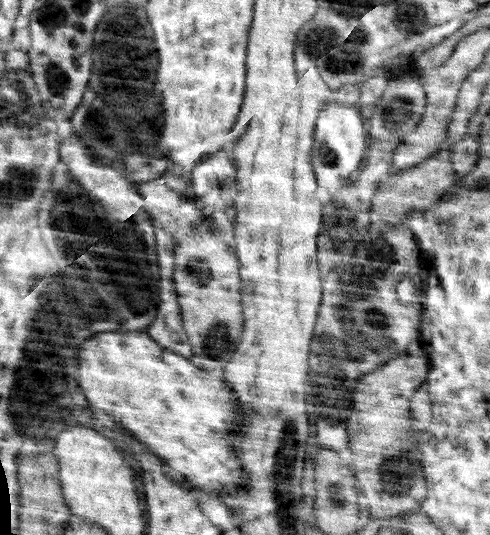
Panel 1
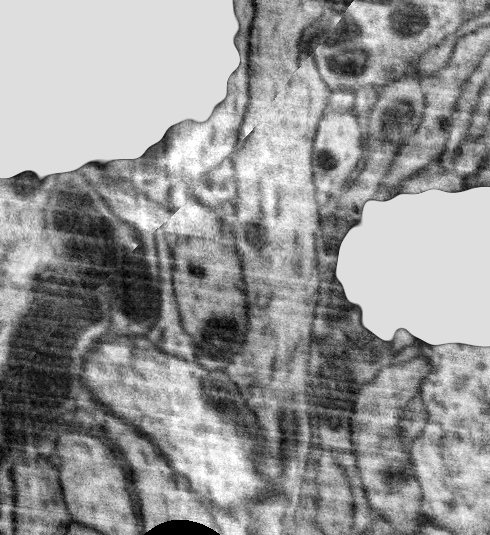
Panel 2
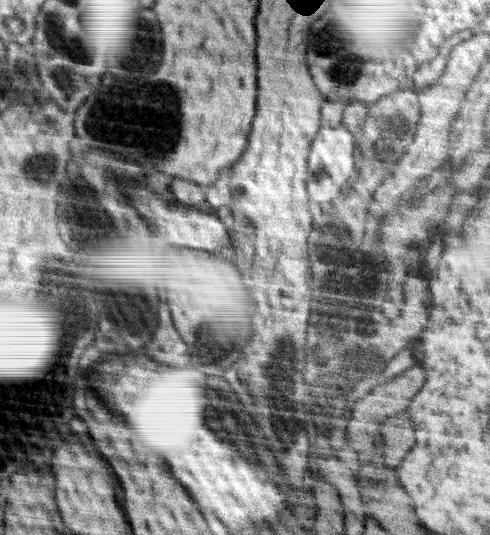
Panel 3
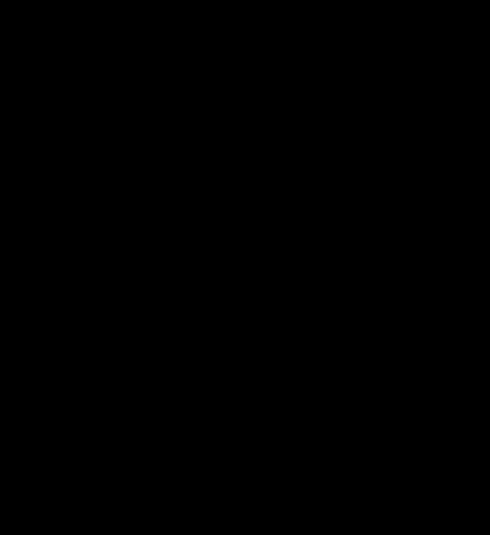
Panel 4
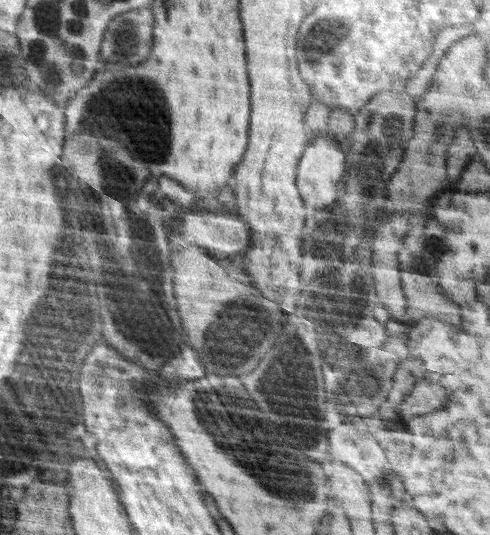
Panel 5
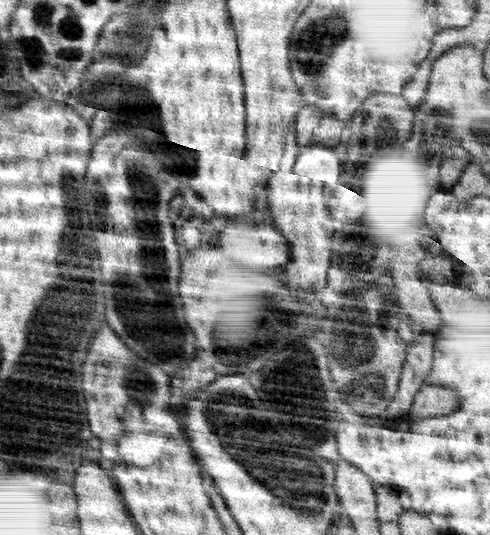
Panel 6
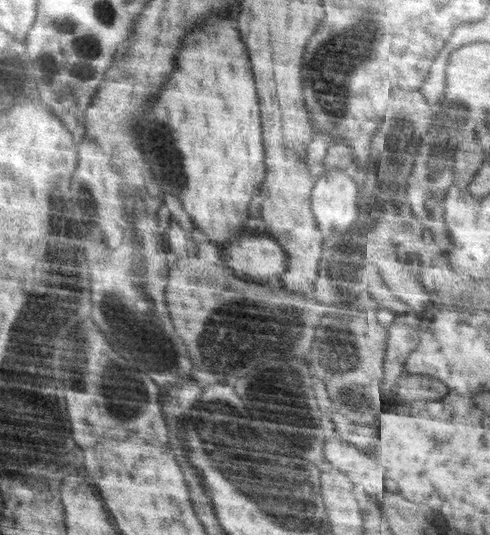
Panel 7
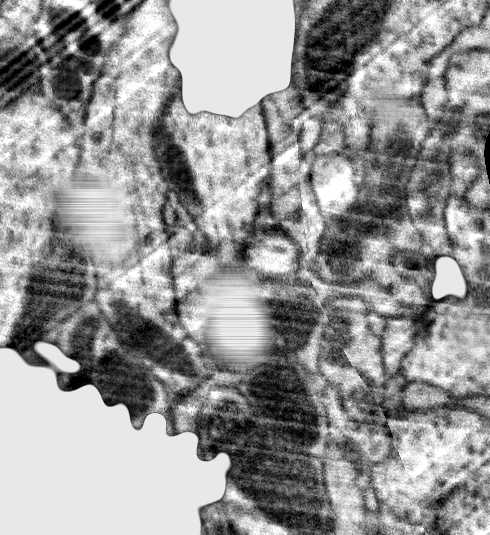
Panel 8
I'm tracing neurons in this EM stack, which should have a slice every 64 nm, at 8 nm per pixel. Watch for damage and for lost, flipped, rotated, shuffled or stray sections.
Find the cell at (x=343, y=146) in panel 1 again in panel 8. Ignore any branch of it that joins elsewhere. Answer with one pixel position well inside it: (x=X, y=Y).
(x=334, y=187)

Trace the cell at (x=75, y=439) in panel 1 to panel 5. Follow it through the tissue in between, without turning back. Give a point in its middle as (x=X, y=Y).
(x=106, y=534)

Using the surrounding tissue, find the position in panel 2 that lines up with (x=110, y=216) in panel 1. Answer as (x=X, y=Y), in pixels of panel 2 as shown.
(x=112, y=216)

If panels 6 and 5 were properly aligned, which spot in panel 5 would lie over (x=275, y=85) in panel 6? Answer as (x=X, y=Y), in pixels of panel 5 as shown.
(x=281, y=85)

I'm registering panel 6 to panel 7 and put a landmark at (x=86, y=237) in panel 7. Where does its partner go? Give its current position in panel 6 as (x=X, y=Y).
(x=102, y=230)

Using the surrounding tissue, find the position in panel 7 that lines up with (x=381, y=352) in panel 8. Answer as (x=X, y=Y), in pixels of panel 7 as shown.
(x=384, y=349)

